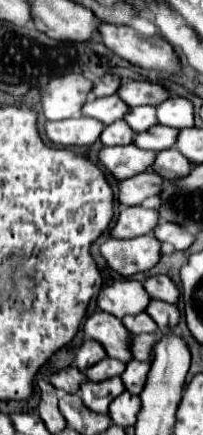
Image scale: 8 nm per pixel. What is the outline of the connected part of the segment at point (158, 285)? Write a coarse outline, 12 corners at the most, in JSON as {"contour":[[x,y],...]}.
{"contour":[[150,276],[144,288],[156,300],[178,304],[180,292],[168,276]]}

